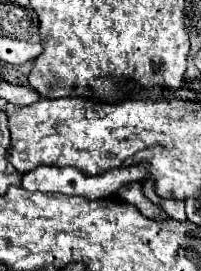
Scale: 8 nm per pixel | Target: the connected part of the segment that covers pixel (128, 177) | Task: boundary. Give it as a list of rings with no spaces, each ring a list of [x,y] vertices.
[[[132,164],[126,168],[112,168],[104,174],[96,174],[96,176],[86,176],[84,172],[80,172],[78,168],[60,168],[60,166],[38,166],[32,172],[22,174],[22,188],[30,190],[30,192],[60,192],[66,196],[86,196],[90,200],[100,200],[100,198],[108,198],[112,194],[116,194],[122,186],[136,182],[136,180],[144,180],[148,176],[148,164]]]

